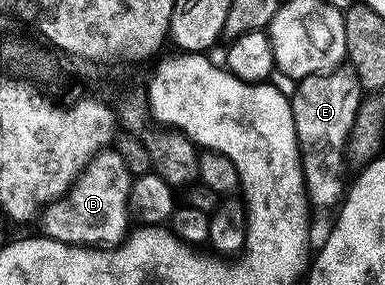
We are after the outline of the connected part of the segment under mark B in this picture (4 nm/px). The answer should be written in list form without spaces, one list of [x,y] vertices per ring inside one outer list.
[[[115,149],[99,151],[84,166],[84,172],[77,177],[76,182],[68,190],[68,194],[43,208],[38,219],[38,223],[44,226],[43,234],[49,239],[69,243],[75,247],[104,247],[123,243],[130,231],[130,226],[128,227],[128,219],[130,220],[128,194],[132,188],[133,178],[132,172],[126,169],[126,161],[122,161],[122,157]]]

